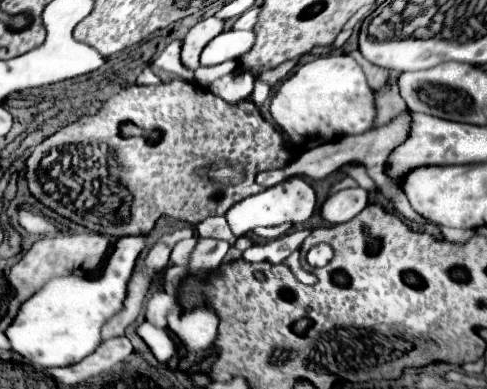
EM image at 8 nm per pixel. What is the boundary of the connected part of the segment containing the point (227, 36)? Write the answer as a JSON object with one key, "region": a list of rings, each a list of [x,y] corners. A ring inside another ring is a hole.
{"region":[[[224,30],[202,52],[200,64],[214,66],[226,60],[240,60],[254,46],[254,32],[248,30]]]}

